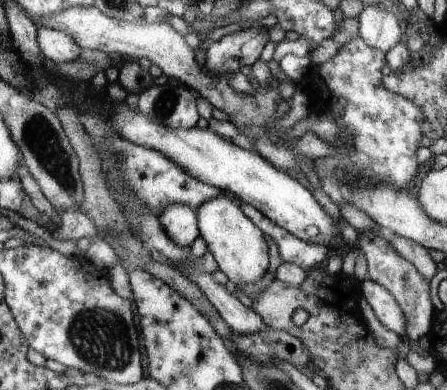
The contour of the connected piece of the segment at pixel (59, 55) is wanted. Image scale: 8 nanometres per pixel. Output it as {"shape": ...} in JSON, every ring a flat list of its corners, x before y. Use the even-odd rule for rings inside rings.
{"shape":[[45,27,38,29,38,43,44,58,53,64,71,64,83,52,66,32]]}

